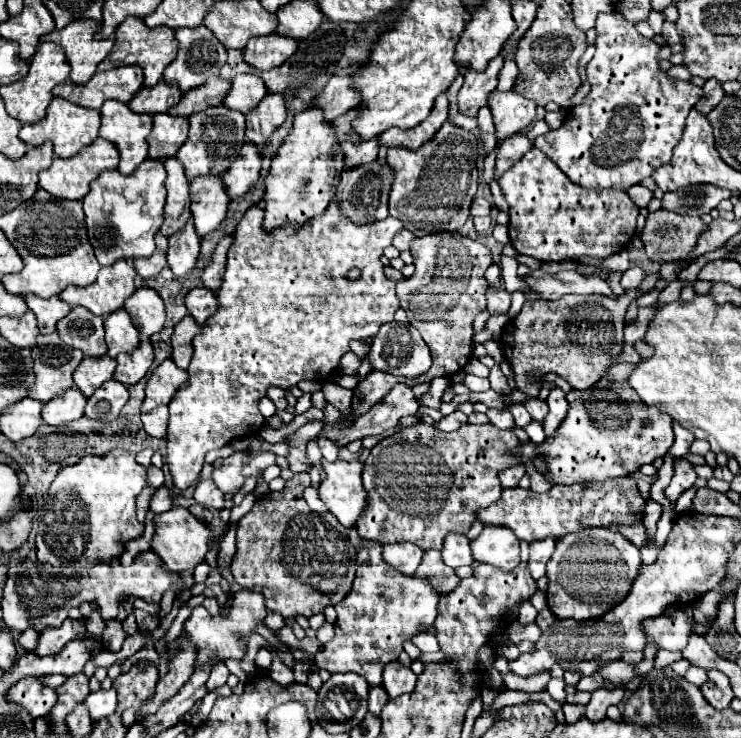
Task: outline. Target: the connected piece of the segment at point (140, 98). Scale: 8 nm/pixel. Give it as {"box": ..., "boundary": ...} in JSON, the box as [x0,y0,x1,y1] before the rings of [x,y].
{"box":[129,82,181,114],"boundary":[[[159,82],[157,86],[143,86],[137,96],[133,98],[133,102],[129,102],[129,108],[137,114],[159,114],[159,112],[167,112],[173,104],[175,104],[175,94],[177,100],[181,98],[181,92],[177,90],[177,86],[169,86],[167,82]]]}

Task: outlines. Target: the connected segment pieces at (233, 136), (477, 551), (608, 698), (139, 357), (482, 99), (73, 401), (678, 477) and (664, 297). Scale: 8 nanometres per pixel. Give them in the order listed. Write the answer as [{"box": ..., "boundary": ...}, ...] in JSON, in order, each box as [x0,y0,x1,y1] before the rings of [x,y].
[{"box":[177,110,245,180],"boundary":[[[223,110],[219,116],[209,116],[207,112],[197,112],[189,116],[189,138],[177,152],[177,160],[185,166],[187,180],[199,176],[223,176],[229,164],[235,160],[237,150],[245,144],[245,118],[243,114],[237,116],[233,110]]]},{"box":[471,524,519,570],"boundary":[[[487,524],[483,532],[471,542],[473,558],[497,566],[501,570],[513,570],[519,566],[519,540],[513,530],[505,526]]]},{"box":[585,686,623,720],"boundary":[[[605,686],[595,690],[589,704],[585,706],[585,716],[589,720],[601,720],[605,718],[605,710],[611,704],[619,704],[619,700],[623,698],[623,688],[615,686],[615,690],[607,690]]]},{"box":[115,342,153,386],"boundary":[[[141,342],[133,352],[119,354],[115,368],[115,380],[119,380],[125,386],[137,384],[149,370],[153,362],[153,346],[151,342]]]},{"box":[459,54,503,116],"boundary":[[[501,54],[495,56],[483,72],[467,68],[463,74],[463,86],[459,90],[459,112],[467,116],[477,116],[477,110],[487,104],[489,92],[497,88],[497,76],[503,68]]]},{"box":[41,388,87,426],"boundary":[[[71,388],[67,390],[61,398],[53,398],[53,402],[47,402],[41,410],[43,422],[49,426],[61,426],[67,422],[73,422],[83,416],[87,398],[77,390]]]},{"box":[665,458,697,500],"boundary":[[[677,458],[675,460],[675,474],[673,474],[671,484],[665,488],[665,494],[671,500],[677,500],[683,490],[687,490],[687,488],[691,488],[695,484],[695,480],[697,480],[695,466],[685,458]]]},{"box":[659,278,683,302],"boundary":[[[681,278],[669,282],[665,286],[665,290],[659,294],[659,302],[673,302],[673,300],[677,300],[679,294],[681,294],[681,290],[683,290],[683,280]]]}]

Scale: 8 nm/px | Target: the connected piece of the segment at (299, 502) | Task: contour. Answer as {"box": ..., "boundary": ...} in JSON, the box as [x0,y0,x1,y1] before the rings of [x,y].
{"box":[231,472,357,618],"boundary":[[[301,472],[287,480],[281,492],[261,496],[255,506],[237,522],[237,552],[231,568],[237,580],[257,580],[263,586],[265,606],[283,618],[313,616],[325,606],[335,606],[351,590],[357,550],[333,514],[309,510],[303,490],[309,486],[309,474]]]}

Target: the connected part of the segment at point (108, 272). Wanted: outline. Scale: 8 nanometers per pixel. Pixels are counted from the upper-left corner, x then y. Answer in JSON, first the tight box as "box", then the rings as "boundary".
{"box":[59,262,135,318],"boundary":[[[115,262],[109,268],[101,268],[99,276],[93,284],[85,288],[65,288],[59,298],[73,306],[85,306],[93,314],[107,318],[115,310],[123,306],[123,302],[133,294],[135,290],[135,276],[131,262]]]}

